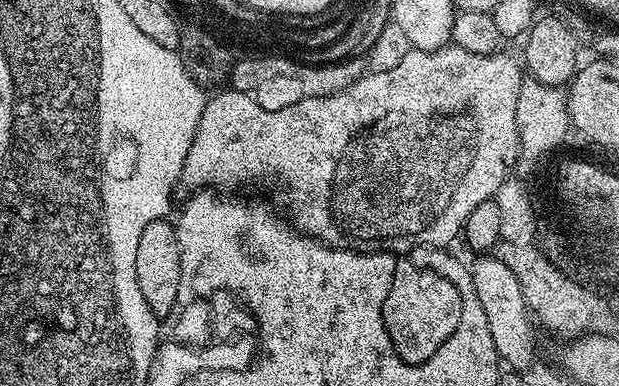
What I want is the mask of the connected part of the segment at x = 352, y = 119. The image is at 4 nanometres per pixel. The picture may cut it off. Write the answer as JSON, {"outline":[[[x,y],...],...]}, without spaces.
{"outline":[[[453,45],[438,47],[435,51],[419,51],[411,49],[395,68],[387,72],[369,72],[361,79],[348,85],[340,93],[332,93],[328,97],[312,97],[304,101],[296,101],[296,105],[287,107],[278,105],[273,111],[270,107],[261,107],[254,100],[253,94],[233,89],[222,89],[219,95],[211,94],[206,100],[206,107],[198,122],[196,133],[192,137],[192,145],[188,149],[188,157],[184,157],[181,186],[189,189],[226,189],[229,183],[246,183],[249,179],[270,179],[275,175],[286,190],[286,207],[290,210],[288,219],[304,235],[311,235],[328,247],[344,247],[347,249],[365,249],[368,251],[384,250],[405,253],[412,247],[445,248],[454,238],[459,238],[468,213],[476,209],[484,201],[494,199],[497,190],[511,174],[510,162],[519,158],[519,139],[516,121],[517,95],[524,80],[524,71],[510,55],[501,53],[483,53],[469,51]]]}

